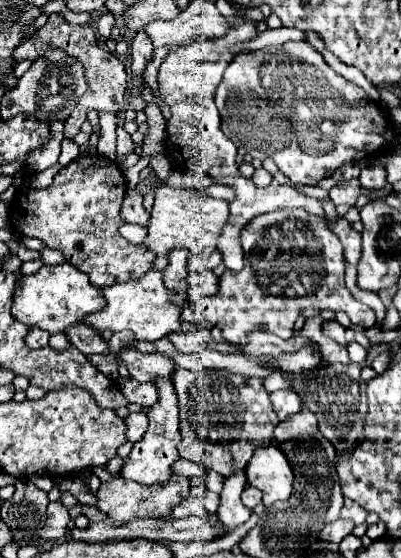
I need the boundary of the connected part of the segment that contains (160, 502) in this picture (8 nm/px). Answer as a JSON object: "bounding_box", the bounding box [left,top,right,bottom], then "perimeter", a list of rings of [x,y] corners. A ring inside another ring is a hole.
{"bounding_box":[98,474,190,524],"perimeter":[[[178,474],[170,478],[170,484],[163,486],[141,486],[132,480],[116,476],[110,482],[102,482],[102,486],[98,488],[98,510],[108,514],[112,520],[120,524],[128,522],[130,518],[166,518],[170,510],[188,496],[188,490],[190,490],[190,480]]]}

